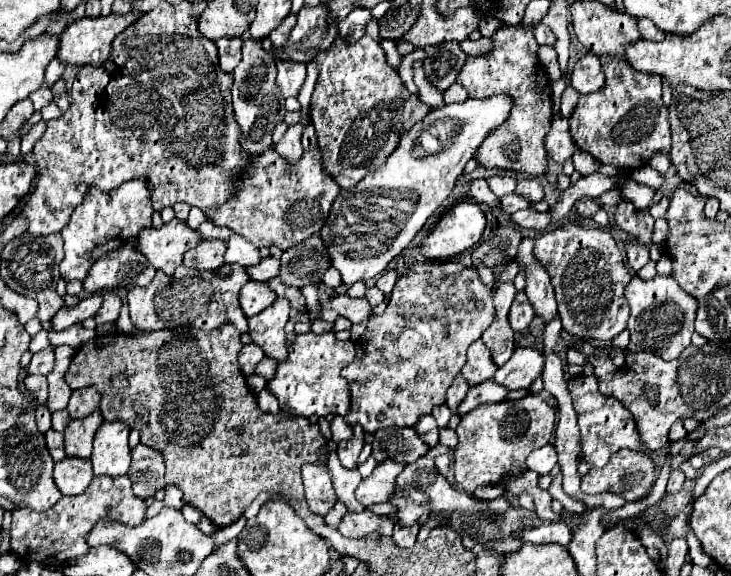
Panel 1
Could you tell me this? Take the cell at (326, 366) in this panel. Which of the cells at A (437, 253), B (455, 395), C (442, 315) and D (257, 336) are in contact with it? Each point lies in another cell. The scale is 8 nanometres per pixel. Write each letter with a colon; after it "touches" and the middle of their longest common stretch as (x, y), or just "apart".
A: apart
B: apart
C: touches (347, 381)
D: touches (287, 356)

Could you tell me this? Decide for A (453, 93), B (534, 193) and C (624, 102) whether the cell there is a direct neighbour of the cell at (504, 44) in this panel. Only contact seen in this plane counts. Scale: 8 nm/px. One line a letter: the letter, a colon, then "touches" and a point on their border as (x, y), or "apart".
A: touches (464, 88)
B: touches (532, 176)
C: apart

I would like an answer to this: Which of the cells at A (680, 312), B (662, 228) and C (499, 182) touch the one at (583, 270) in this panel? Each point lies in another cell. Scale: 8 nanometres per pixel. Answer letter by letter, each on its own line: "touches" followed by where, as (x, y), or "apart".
A: touches (626, 301)
B: apart
C: apart

